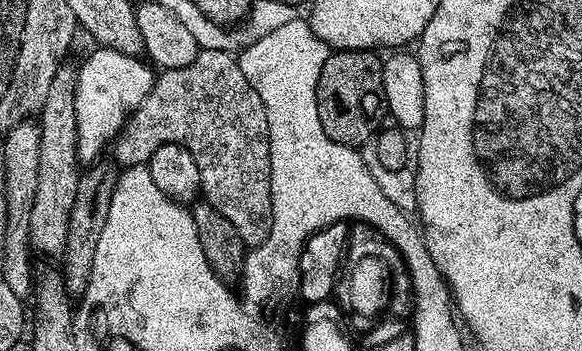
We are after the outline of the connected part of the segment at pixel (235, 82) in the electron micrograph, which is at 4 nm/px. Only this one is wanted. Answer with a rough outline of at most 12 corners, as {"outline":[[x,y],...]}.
{"outline":[[202,48],[158,72],[112,149],[181,145],[246,247],[272,227],[267,111]]}

